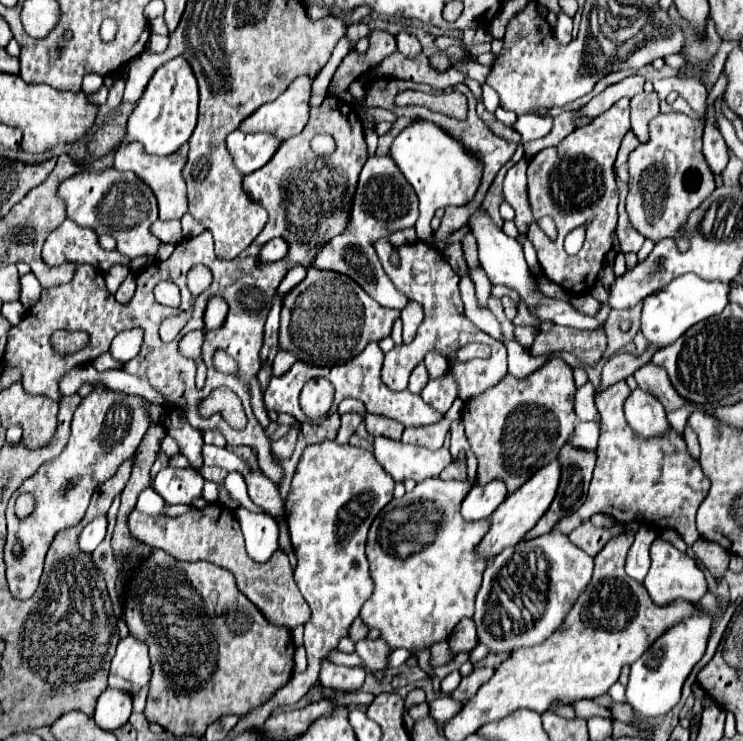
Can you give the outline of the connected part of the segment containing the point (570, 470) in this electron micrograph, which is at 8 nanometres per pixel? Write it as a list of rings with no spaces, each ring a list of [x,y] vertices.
[[[565,444],[559,452],[559,464],[561,464],[561,482],[557,488],[557,496],[551,502],[549,510],[543,514],[543,518],[535,524],[533,530],[527,532],[525,538],[535,538],[539,534],[547,534],[555,520],[561,520],[563,516],[569,516],[583,500],[587,498],[587,488],[591,482],[591,474],[595,468],[595,452],[577,448],[573,444]]]

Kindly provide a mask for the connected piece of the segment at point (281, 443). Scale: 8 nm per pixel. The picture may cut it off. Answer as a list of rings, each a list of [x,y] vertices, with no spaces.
[[[299,424],[293,426],[285,438],[281,438],[277,442],[271,442],[271,450],[273,450],[277,460],[287,460],[293,454],[295,442],[297,442],[297,434],[299,434]]]

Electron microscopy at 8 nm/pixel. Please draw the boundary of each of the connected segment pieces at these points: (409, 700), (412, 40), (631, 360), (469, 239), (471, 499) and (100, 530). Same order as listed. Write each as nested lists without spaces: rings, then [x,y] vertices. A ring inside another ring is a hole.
[[[413,688],[413,690],[407,694],[407,698],[405,698],[405,710],[403,710],[403,714],[407,714],[409,708],[411,708],[413,704],[419,704],[419,702],[425,702],[425,692],[423,692],[423,688]]]
[[[399,32],[397,34],[397,49],[401,53],[407,54],[409,58],[415,58],[417,54],[421,54],[421,42],[409,32]]]
[[[649,346],[647,352],[641,354],[641,356],[631,356],[631,354],[615,354],[615,356],[611,356],[607,360],[607,364],[603,366],[601,386],[597,388],[597,392],[611,386],[611,384],[615,384],[615,382],[619,382],[619,380],[625,380],[627,376],[631,376],[637,368],[641,368],[645,362],[651,360],[651,352],[655,352],[655,350],[657,348]]]
[[[467,234],[465,238],[463,238],[463,250],[465,250],[465,260],[467,260],[467,266],[469,268],[477,268],[477,266],[481,266],[479,264],[479,256],[477,256],[477,240],[475,240],[475,236],[473,234]]]
[[[493,480],[485,486],[473,486],[469,494],[461,502],[461,516],[467,522],[489,518],[495,508],[505,500],[505,484],[501,480]]]
[[[97,516],[93,522],[89,522],[83,532],[79,534],[79,548],[81,552],[93,552],[101,540],[105,538],[105,532],[107,532],[107,518],[105,516]]]

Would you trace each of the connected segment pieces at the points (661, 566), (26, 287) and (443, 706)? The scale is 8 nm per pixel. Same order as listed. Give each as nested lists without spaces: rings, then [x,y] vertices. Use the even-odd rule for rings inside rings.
[[[655,540],[651,546],[651,568],[645,576],[645,588],[649,590],[649,596],[655,604],[671,604],[675,600],[687,600],[687,602],[699,602],[707,592],[707,580],[705,574],[697,568],[695,560],[687,556],[685,552],[679,552],[671,542]]]
[[[33,272],[21,276],[21,304],[25,308],[31,308],[41,296],[41,286],[39,286],[39,280],[35,278]]]
[[[439,698],[439,700],[437,700],[437,706],[435,706],[435,700],[433,700],[429,706],[431,706],[431,714],[433,714],[433,718],[435,718],[437,722],[447,722],[447,720],[451,720],[451,718],[457,716],[457,714],[461,712],[461,708],[463,708],[461,702],[455,702],[455,700],[451,700],[451,698]]]

